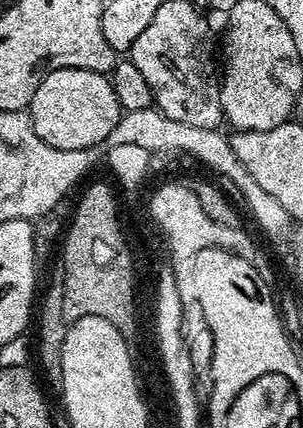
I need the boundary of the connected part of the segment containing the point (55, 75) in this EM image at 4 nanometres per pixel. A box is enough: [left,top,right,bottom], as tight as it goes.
[29,69,121,149]

